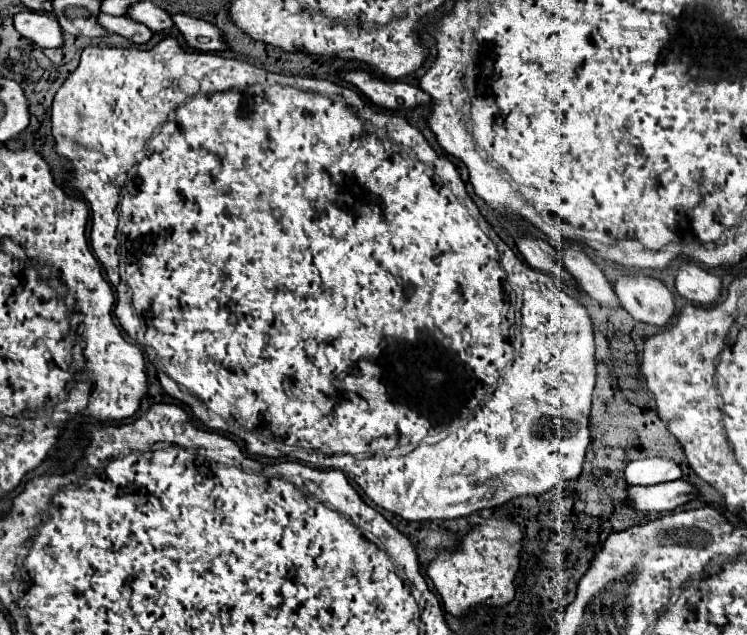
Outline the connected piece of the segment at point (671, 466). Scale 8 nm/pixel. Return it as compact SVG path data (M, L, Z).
M664 456L656 458L644 458L644 460L634 460L628 462L626 466L626 482L628 484L638 484L638 486L650 486L650 484L662 484L670 480L678 480L684 476L682 468Z

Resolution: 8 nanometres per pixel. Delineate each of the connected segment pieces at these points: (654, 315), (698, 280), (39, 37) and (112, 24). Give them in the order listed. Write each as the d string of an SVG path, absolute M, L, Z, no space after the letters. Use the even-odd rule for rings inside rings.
M622 276L614 284L622 308L636 320L652 326L666 326L674 316L672 292L656 278Z
M684 262L676 276L676 290L680 296L696 302L696 304L712 304L720 298L722 280L698 264Z
M20 12L14 16L14 28L40 48L62 48L64 32L52 14L42 12Z
M100 14L98 22L112 34L120 34L136 44L146 44L152 38L152 30L148 26L142 26L126 16L112 16L112 14Z

